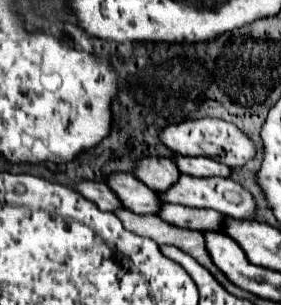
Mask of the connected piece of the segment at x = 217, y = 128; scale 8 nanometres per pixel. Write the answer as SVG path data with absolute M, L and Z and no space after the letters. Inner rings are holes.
M197 119L197 121L185 121L179 125L169 125L167 129L163 129L161 135L163 143L173 149L179 151L179 155L191 155L191 157L211 157L223 165L229 167L243 167L247 161L255 159L255 143L247 137L247 133L243 133L237 125L227 123L223 119Z

